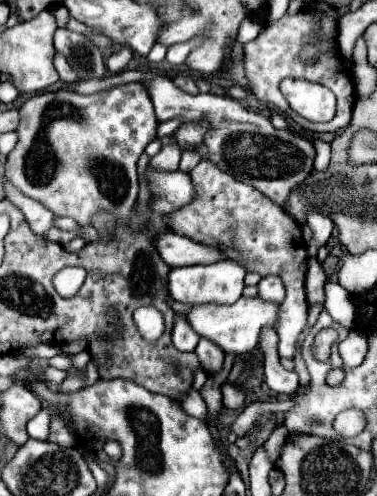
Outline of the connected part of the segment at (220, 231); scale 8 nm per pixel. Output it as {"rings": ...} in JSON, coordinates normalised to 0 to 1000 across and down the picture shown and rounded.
{"rings":[[[531,323],[531,331],[504,347],[515,371],[525,371],[520,403],[504,415],[462,427],[440,448],[456,468],[515,480],[546,496],[589,496],[599,504],[599,520],[653,528],[658,548],[684,548],[690,556],[743,556],[759,577],[759,601],[748,609],[743,645],[732,669],[743,677],[737,710],[753,722],[780,722],[785,690],[796,669],[812,657],[817,609],[806,593],[806,560],[812,560],[812,496],[801,488],[796,456],[780,448],[753,419],[706,399],[679,379],[642,371],[610,351],[584,347],[552,323]]]}

